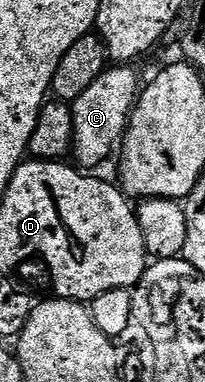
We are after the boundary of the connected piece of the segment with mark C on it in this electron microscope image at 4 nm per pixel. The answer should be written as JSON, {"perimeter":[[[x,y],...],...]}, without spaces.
{"perimeter":[[[108,66],[104,73],[78,98],[71,101],[74,114],[74,138],[72,139],[71,155],[76,156],[75,163],[81,169],[91,170],[102,161],[113,155],[112,147],[121,143],[123,134],[128,128],[128,120],[132,116],[132,109],[142,91],[141,85],[136,85],[136,72],[132,66]]]}

